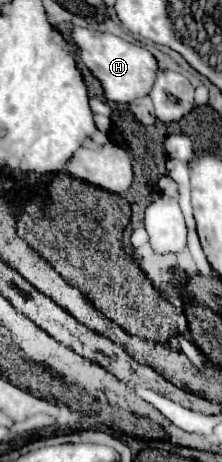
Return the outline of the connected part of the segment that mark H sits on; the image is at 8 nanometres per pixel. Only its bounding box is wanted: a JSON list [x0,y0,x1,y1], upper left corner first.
[70,26,158,104]

